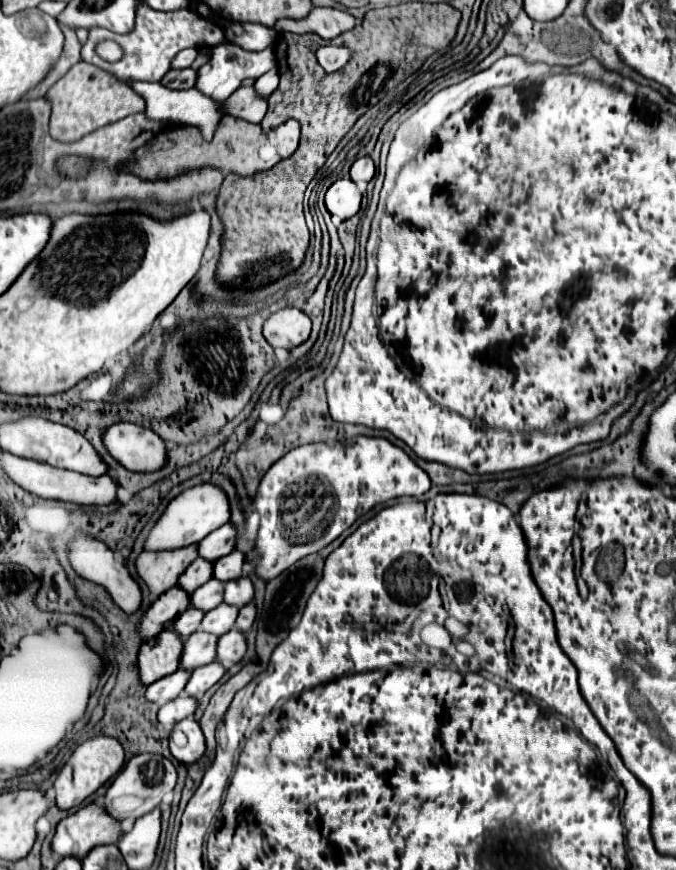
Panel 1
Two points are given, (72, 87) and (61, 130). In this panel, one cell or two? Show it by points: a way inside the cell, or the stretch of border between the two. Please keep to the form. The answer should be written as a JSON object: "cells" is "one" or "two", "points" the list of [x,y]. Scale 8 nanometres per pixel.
{"cells":"one","points":[[60,123]]}

